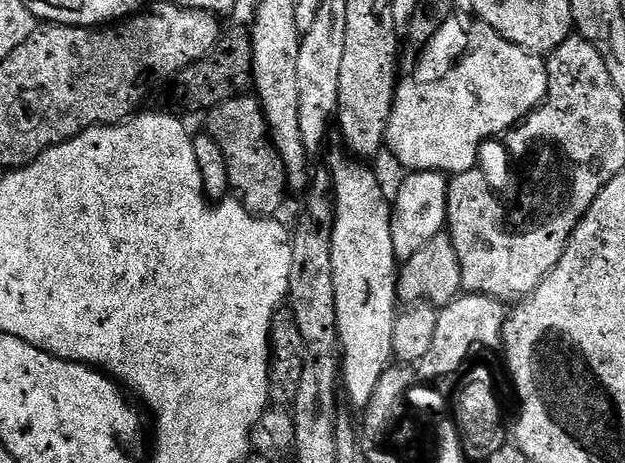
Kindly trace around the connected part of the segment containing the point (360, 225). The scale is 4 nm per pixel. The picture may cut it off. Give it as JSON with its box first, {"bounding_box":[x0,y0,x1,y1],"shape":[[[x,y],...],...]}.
{"bounding_box":[327,148,399,412],"shape":[[[338,148],[329,158],[327,169],[333,180],[333,235],[331,236],[331,272],[335,280],[335,312],[337,313],[337,331],[341,341],[340,385],[343,394],[349,397],[357,412],[364,411],[365,405],[375,393],[375,384],[379,376],[394,361],[393,337],[395,320],[399,313],[397,296],[397,275],[399,259],[395,252],[395,243],[391,241],[391,216],[393,208],[390,195],[385,195],[372,165],[347,156],[344,149]]]}

